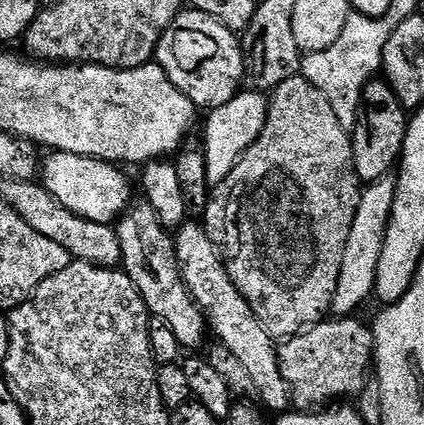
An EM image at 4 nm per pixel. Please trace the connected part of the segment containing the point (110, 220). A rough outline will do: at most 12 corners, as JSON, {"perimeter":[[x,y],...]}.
{"perimeter":[[54,152],[40,182],[61,209],[101,226],[131,205],[113,162]]}

